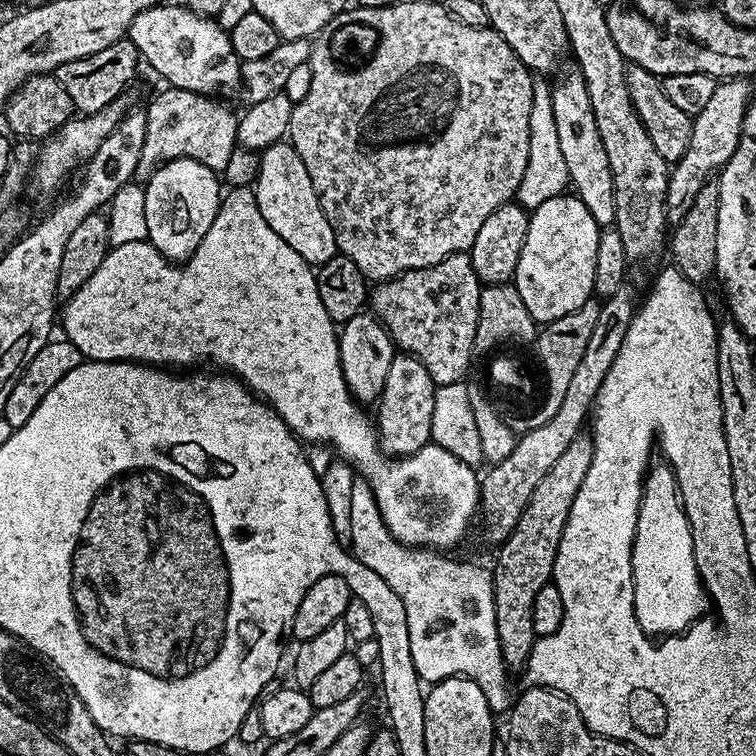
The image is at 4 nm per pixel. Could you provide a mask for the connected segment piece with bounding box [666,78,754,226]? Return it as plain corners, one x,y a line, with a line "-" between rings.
744,78
717,83
708,105
694,117
690,146
686,146
686,154
682,154
678,163
671,165
668,173
666,206
669,225
674,226
683,218
702,186
706,186
734,154
740,135
744,132
744,115
754,100
752,88
748,84
751,83

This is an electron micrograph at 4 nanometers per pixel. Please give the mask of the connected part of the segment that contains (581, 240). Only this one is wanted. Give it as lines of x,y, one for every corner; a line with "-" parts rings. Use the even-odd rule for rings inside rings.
575,194
555,196
550,198
550,202
542,202
542,206
531,209
526,242
518,258
514,283
518,294
522,294
522,302
526,302
526,310
530,310
530,318
534,318
537,325
543,326
558,318
566,318
566,314
578,310
578,306
593,299
594,258
601,231
601,225
590,218
590,210
586,210
580,197

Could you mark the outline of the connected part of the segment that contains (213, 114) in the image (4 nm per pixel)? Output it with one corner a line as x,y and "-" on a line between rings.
167,87
145,107
146,135
138,158
135,179
146,182
155,168
168,160
189,157
208,169
222,172
237,149
237,115
216,104
211,97
200,93

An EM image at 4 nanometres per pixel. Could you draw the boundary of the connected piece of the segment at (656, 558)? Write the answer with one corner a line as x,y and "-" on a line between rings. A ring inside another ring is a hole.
667,462
653,463
649,467
644,487
640,490
640,505
636,515
636,529
632,535
632,615
638,622
641,633
653,638
674,636
685,632
697,620
710,612
708,592
700,580
698,566
694,562
694,538
690,522
680,501
680,487
676,473

